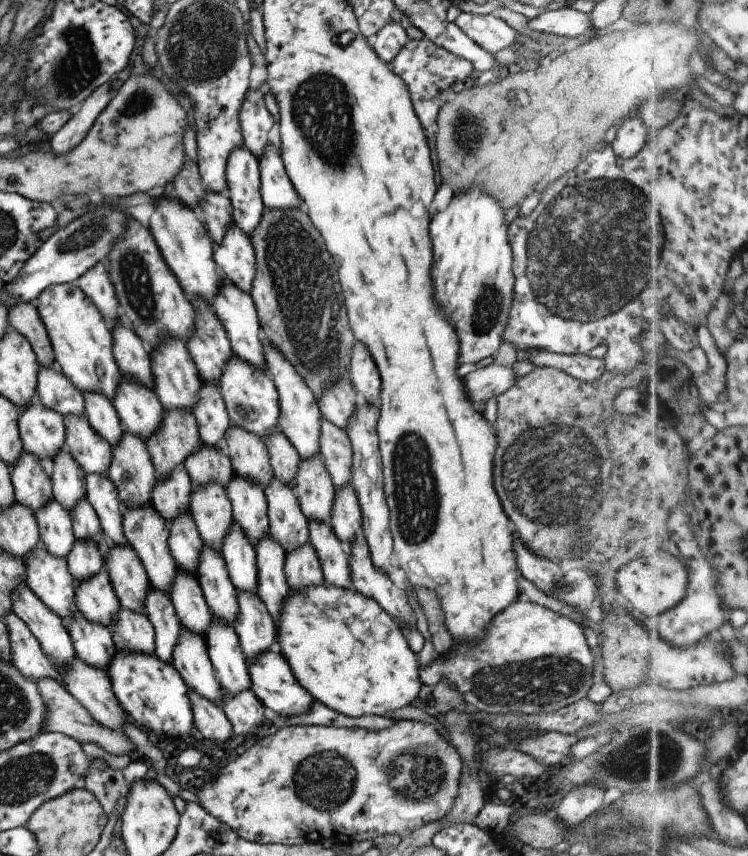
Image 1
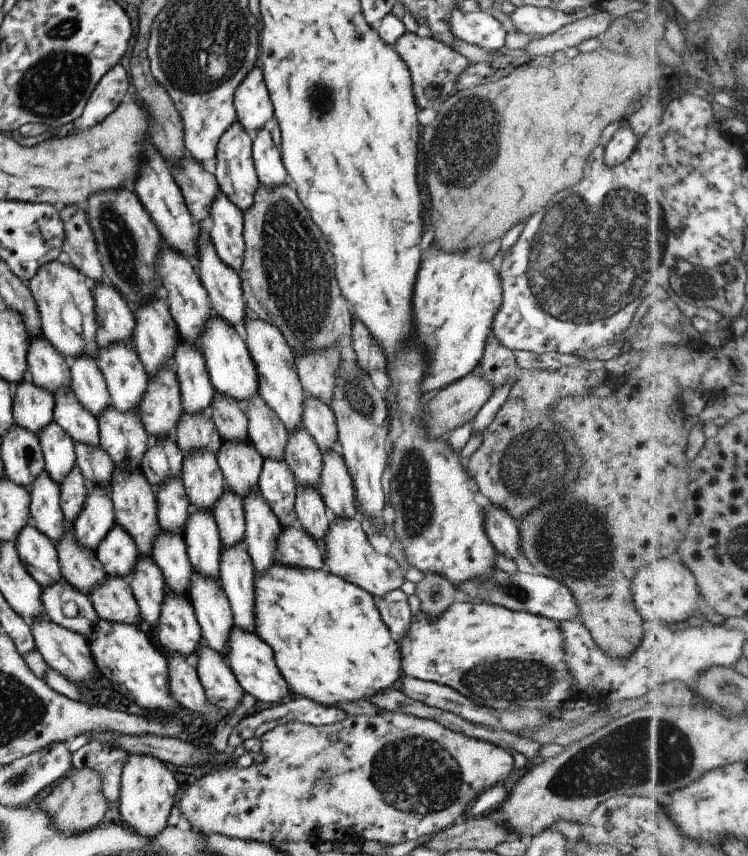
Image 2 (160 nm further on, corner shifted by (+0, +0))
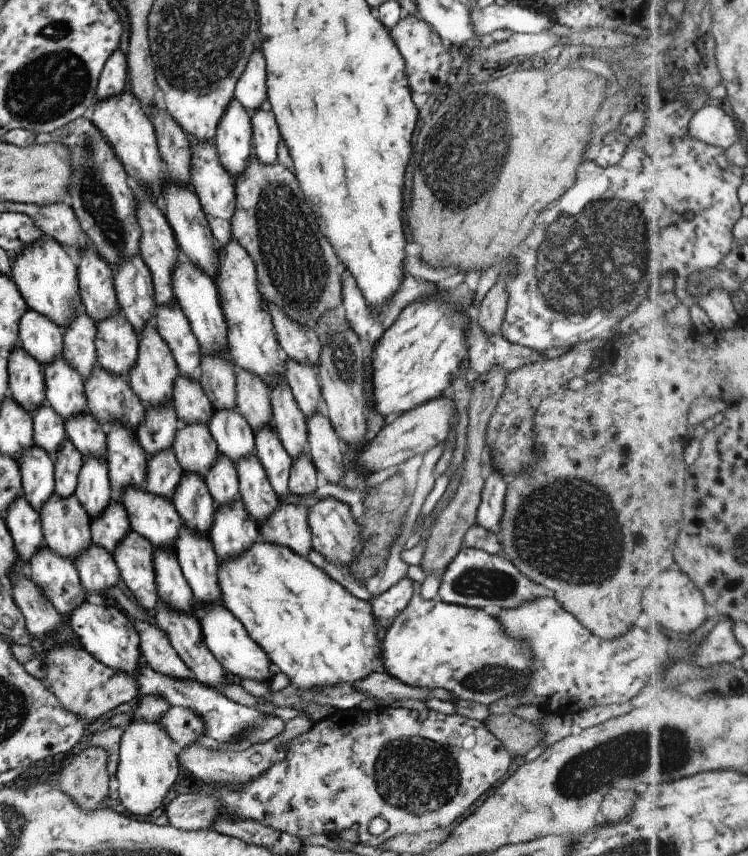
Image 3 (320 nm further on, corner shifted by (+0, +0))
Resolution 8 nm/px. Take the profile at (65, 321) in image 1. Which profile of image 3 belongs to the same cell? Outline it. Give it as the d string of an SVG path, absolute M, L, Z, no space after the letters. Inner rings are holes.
M39 237L14 254L8 276L15 283L27 308L46 316L61 330L77 310L82 308L77 294L76 266L63 250L63 246L51 237Z

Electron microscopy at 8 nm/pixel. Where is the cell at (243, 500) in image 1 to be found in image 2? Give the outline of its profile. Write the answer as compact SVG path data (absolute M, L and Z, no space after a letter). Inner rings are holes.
M221 440L215 454L225 486L243 498L256 486L262 467L262 456L250 441Z

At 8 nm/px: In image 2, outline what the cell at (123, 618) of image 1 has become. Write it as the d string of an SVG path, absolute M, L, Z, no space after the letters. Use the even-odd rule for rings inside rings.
M106 574L89 588L88 597L99 618L137 626L138 608L127 578Z

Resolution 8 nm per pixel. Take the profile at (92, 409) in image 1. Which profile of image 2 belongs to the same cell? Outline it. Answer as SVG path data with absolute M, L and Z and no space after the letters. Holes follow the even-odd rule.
M83 353L70 359L68 386L79 404L95 418L109 405L108 390L95 357Z

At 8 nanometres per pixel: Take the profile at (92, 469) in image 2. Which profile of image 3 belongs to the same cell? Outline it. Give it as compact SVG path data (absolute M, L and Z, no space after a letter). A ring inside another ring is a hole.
M88 412L67 417L63 426L66 438L83 455L104 456L105 428Z

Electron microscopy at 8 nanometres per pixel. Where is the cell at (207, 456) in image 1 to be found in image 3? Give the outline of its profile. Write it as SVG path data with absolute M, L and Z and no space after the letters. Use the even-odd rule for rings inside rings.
M177 375L173 379L170 396L176 417L183 424L205 423L213 412L212 404L205 396L197 378Z

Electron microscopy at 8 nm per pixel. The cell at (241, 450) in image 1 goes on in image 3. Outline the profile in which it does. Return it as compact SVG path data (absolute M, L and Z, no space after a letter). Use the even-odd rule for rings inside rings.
M200 352L197 379L213 409L234 408L234 368L231 358L226 359L217 353L213 356Z

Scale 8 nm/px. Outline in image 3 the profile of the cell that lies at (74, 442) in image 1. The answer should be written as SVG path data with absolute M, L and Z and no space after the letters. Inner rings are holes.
M62 354L49 361L41 371L45 402L63 422L77 413L87 413L82 376Z

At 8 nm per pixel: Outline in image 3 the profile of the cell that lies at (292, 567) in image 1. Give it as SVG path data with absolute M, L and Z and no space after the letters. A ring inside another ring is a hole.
M285 504L275 507L258 525L259 539L284 546L305 557L312 548L311 535L306 523L307 507Z

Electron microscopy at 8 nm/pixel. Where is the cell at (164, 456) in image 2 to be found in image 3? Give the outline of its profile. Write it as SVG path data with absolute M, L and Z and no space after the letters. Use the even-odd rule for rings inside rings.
M171 400L143 408L144 417L133 431L145 456L150 457L161 449L171 448L175 431L183 426L183 422L176 417Z

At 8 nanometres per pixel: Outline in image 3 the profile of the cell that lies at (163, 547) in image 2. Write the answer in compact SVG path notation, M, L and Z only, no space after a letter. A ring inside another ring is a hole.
M125 487L120 496L120 504L126 512L130 529L146 538L155 549L172 549L177 529L182 524L173 503L168 498L150 493L141 487Z

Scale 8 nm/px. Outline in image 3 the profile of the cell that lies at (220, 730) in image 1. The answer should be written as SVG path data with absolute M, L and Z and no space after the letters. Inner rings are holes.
M131 619L131 624L137 633L140 655L152 671L176 679L189 679L188 668L171 648L169 639L164 636L165 632L138 619Z

